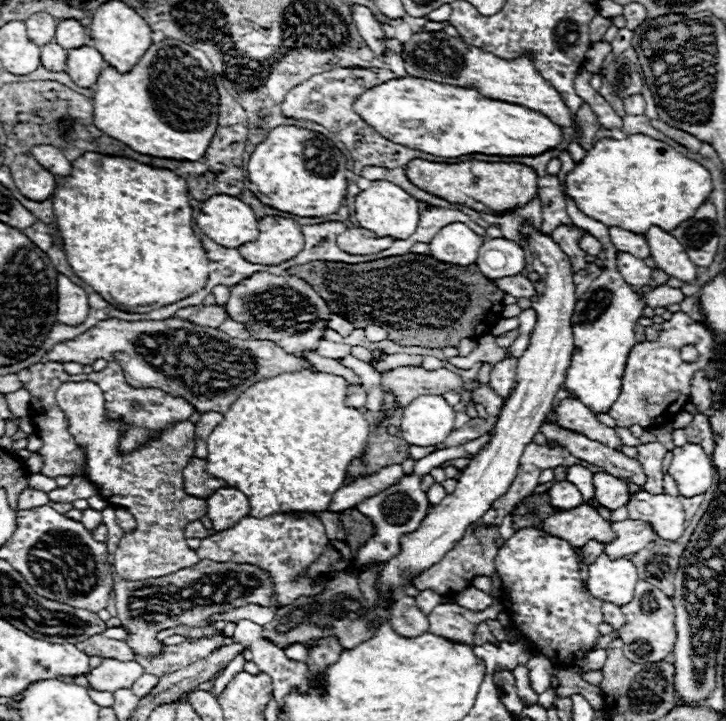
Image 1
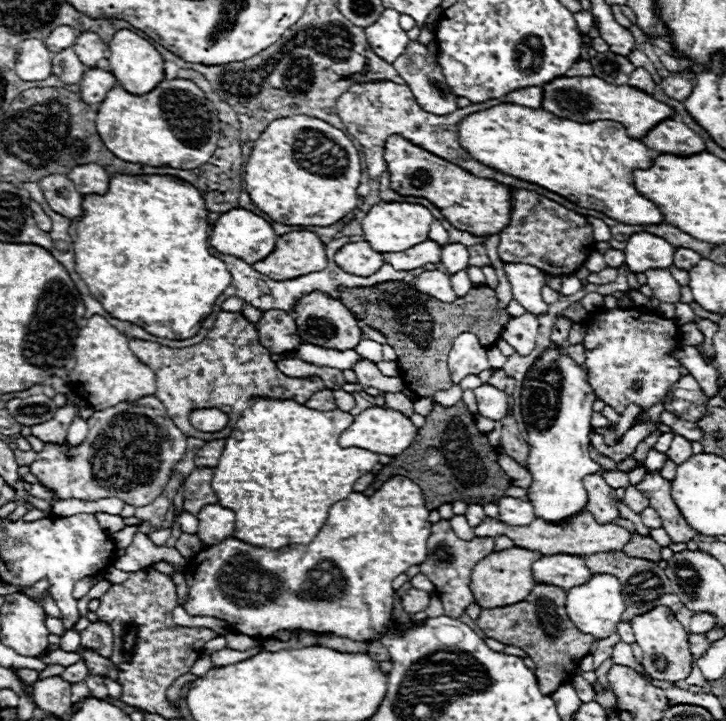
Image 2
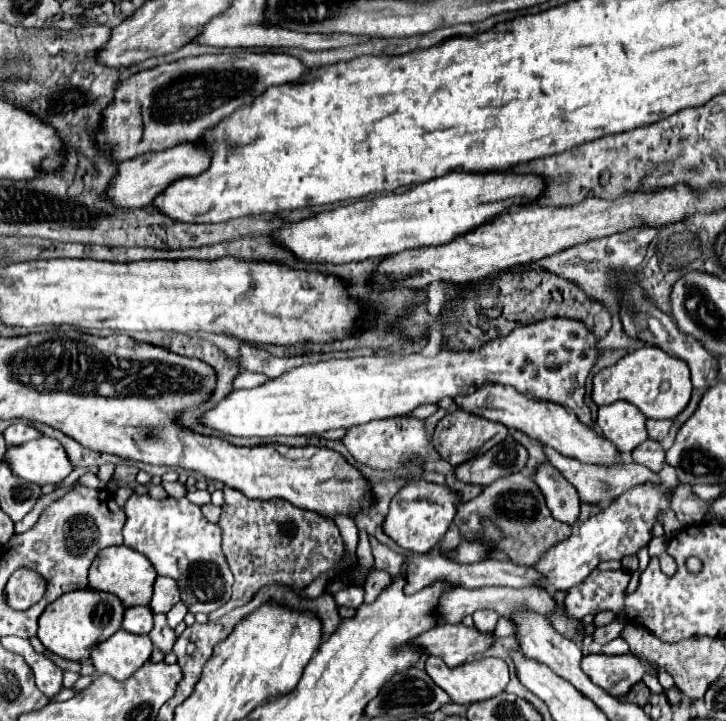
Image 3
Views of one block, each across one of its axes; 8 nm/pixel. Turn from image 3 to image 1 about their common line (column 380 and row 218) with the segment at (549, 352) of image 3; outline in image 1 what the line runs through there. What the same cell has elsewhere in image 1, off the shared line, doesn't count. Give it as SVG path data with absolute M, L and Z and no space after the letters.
M388 180L372 182L372 186L368 190L360 192L356 196L354 204L356 204L354 218L356 218L358 226L372 230L376 236L392 236L396 240L404 240L404 238L412 236L418 226L418 218L420 218L418 200Z

